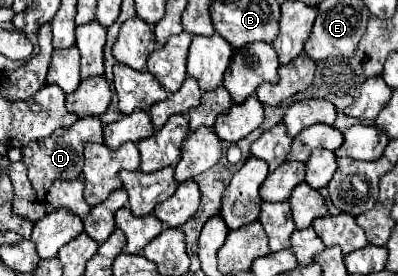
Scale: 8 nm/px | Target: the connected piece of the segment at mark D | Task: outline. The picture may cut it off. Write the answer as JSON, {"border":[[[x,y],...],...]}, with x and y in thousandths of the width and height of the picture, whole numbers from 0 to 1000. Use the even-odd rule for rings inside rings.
{"border":[[[209,424],[193,431],[178,460],[168,467],[143,467],[133,489],[83,511],[68,533],[58,533],[58,591],[73,612],[73,656],[83,663],[83,678],[93,678],[93,692],[108,692],[113,678],[123,678],[123,663],[143,656],[143,649],[193,649],[204,641],[204,605],[214,591],[209,569],[209,540],[214,518],[259,518],[259,453],[249,438],[249,424]]]}

